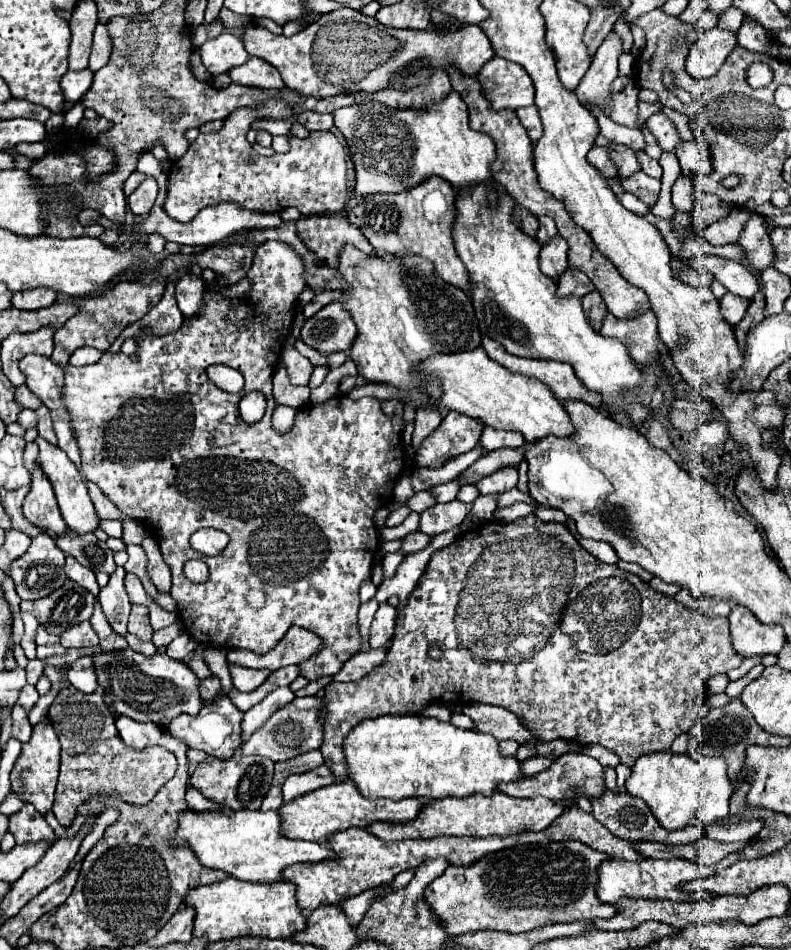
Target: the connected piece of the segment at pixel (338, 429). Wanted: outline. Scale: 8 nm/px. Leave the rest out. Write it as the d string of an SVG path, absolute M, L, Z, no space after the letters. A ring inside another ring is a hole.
M283 242L261 244L261 246L255 248L255 256L253 256L251 268L249 268L245 278L249 278L249 282L251 282L251 302L249 302L249 296L229 298L229 296L221 294L221 290L227 288L229 282L221 276L215 276L213 284L205 286L205 294L203 294L205 300L203 300L201 312L197 316L185 318L183 326L177 332L171 332L171 334L165 334L165 336L155 336L149 328L145 328L135 336L135 342L137 342L135 358L131 358L127 354L121 354L121 352L117 352L117 354L105 352L101 356L101 362L97 362L93 366L83 366L83 368L69 366L67 372L65 372L63 402L65 402L65 406L71 414L71 424L73 424L79 448L81 448L83 478L87 482L95 482L99 486L99 490L121 512L125 512L133 520L139 520L139 522L147 524L157 534L157 542L161 544L163 560L171 568L171 574L173 574L171 596L177 600L179 618L181 618L183 628L187 630L187 634L191 634L191 638L199 644L217 644L217 646L229 646L229 648L251 650L251 652L257 652L257 654L267 654L269 650L273 650L279 644L279 640L287 634L287 630L291 626L301 626L301 628L317 634L323 640L321 650L317 654L313 654L309 660L299 664L301 676L305 676L307 680L319 680L323 676L335 676L341 670L341 666L345 664L345 660L361 650L363 640L361 640L359 626L357 626L357 610L359 610L359 604L361 604L359 602L359 586L361 586L363 580L367 580L371 576L375 548L377 548L377 542L379 542L379 532L373 524L373 514L379 506L384 504L384 501L393 502L394 499L391 498L393 486L395 486L397 476L403 470L401 432L405 428L405 422L403 422L401 416L387 416L381 410L381 402L377 398L351 400L343 394L337 394L323 404L311 404L311 402L303 404L297 410L295 422L293 422L289 432L279 434L277 430L273 430L271 416L273 416L273 410L275 410L277 402L271 394L271 378L273 378L273 372L279 364L279 352L283 350L285 338L289 336L289 328L291 328L291 322L293 322L293 306L295 306L299 294L305 290L305 280L301 278L301 258L297 258L297 252L293 252L293 248L285 246ZM213 364L223 364L223 366L231 366L231 368L239 370L245 378L245 388L237 394L229 394L229 392L223 392L221 388L217 388L207 378L207 366L213 366ZM247 390L261 390L267 398L267 412L255 424L247 424L239 416L239 400L243 398L243 394ZM201 528L223 530L225 534L231 536L231 542L227 544L227 548L221 554L203 556L197 550L193 550L191 544L189 544L191 534L201 530ZM191 558L203 560L209 568L209 578L203 584L195 584L183 574L183 564Z

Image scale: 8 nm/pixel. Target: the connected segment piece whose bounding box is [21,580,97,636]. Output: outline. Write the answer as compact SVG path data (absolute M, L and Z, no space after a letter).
M67 580L59 590L55 590L47 598L21 602L21 610L31 612L39 620L39 624L43 624L51 634L59 636L69 626L89 620L95 602L97 598L93 594L77 586L77 582Z

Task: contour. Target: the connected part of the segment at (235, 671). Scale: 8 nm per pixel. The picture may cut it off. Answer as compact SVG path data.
M229 664L229 672L231 672L235 688L241 692L251 692L259 688L259 684L263 684L267 676L271 674L269 670L251 670L251 668L243 668L237 664Z

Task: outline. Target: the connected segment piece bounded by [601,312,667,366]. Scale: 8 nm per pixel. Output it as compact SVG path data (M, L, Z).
M607 312L601 334L621 340L633 360L643 366L659 364L661 356L667 352L659 342L657 318L653 316L653 312L641 312L627 320L619 320Z

